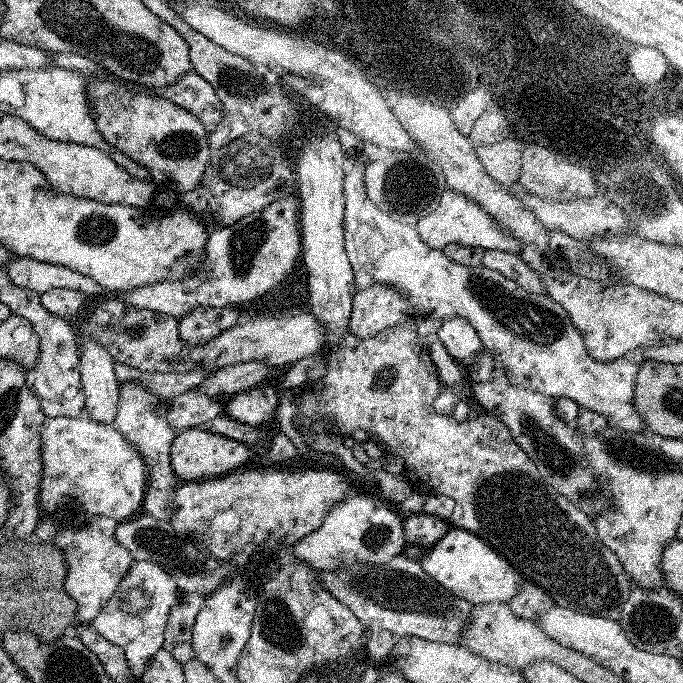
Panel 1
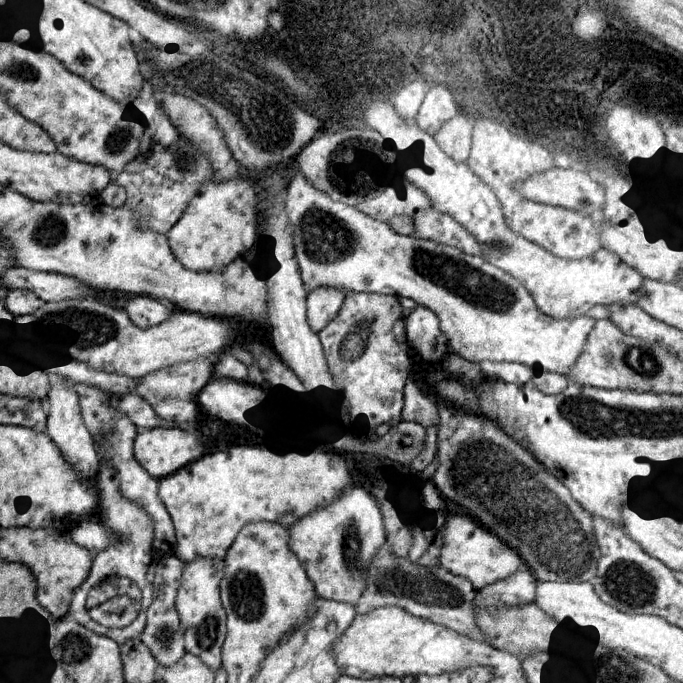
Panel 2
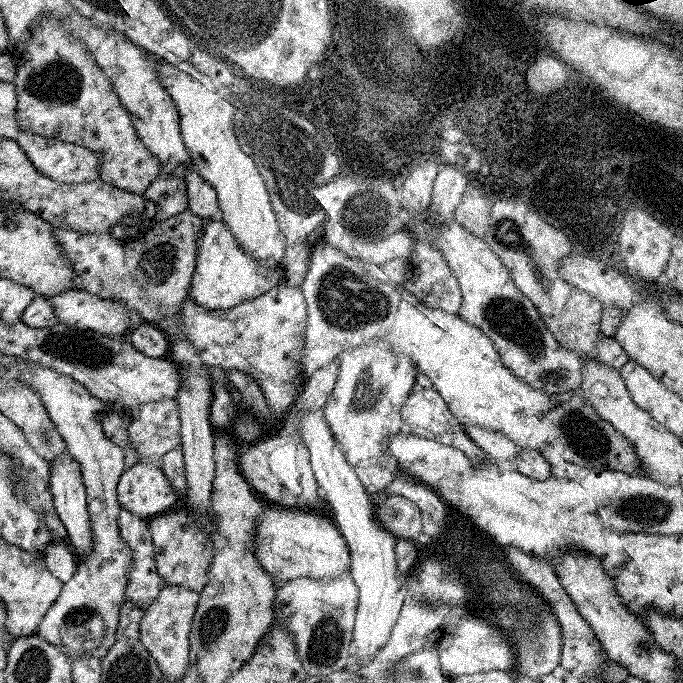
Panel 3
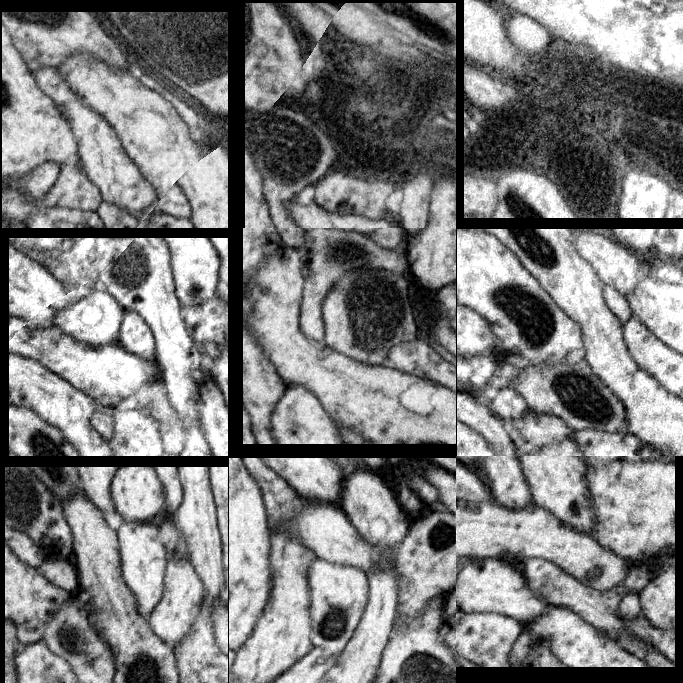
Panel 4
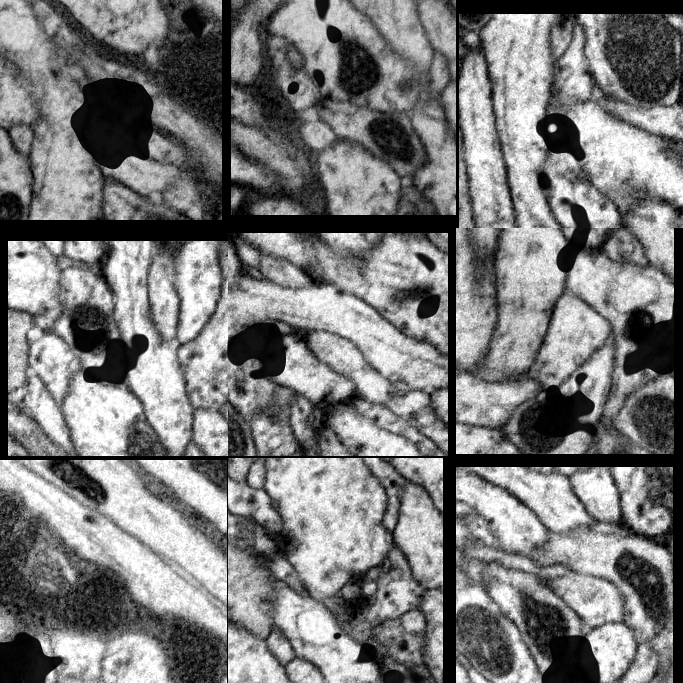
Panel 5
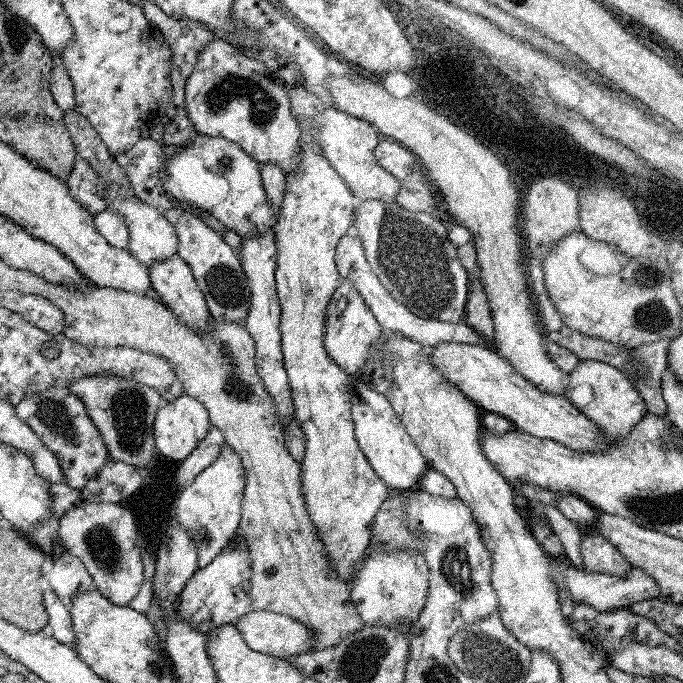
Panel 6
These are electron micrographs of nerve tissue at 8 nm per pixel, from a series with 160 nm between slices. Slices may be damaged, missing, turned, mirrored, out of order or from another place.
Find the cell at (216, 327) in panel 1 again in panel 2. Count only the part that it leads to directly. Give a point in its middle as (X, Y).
(143, 312)

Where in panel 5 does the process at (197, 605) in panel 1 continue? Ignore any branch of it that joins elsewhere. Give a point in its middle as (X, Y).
(154, 377)

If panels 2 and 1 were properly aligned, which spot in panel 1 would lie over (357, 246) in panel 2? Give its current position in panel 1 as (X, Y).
(402, 265)

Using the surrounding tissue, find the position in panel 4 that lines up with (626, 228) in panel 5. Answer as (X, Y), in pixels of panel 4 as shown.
(377, 496)

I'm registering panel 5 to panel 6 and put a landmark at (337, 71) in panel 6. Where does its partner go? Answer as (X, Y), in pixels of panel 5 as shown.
(98, 58)

